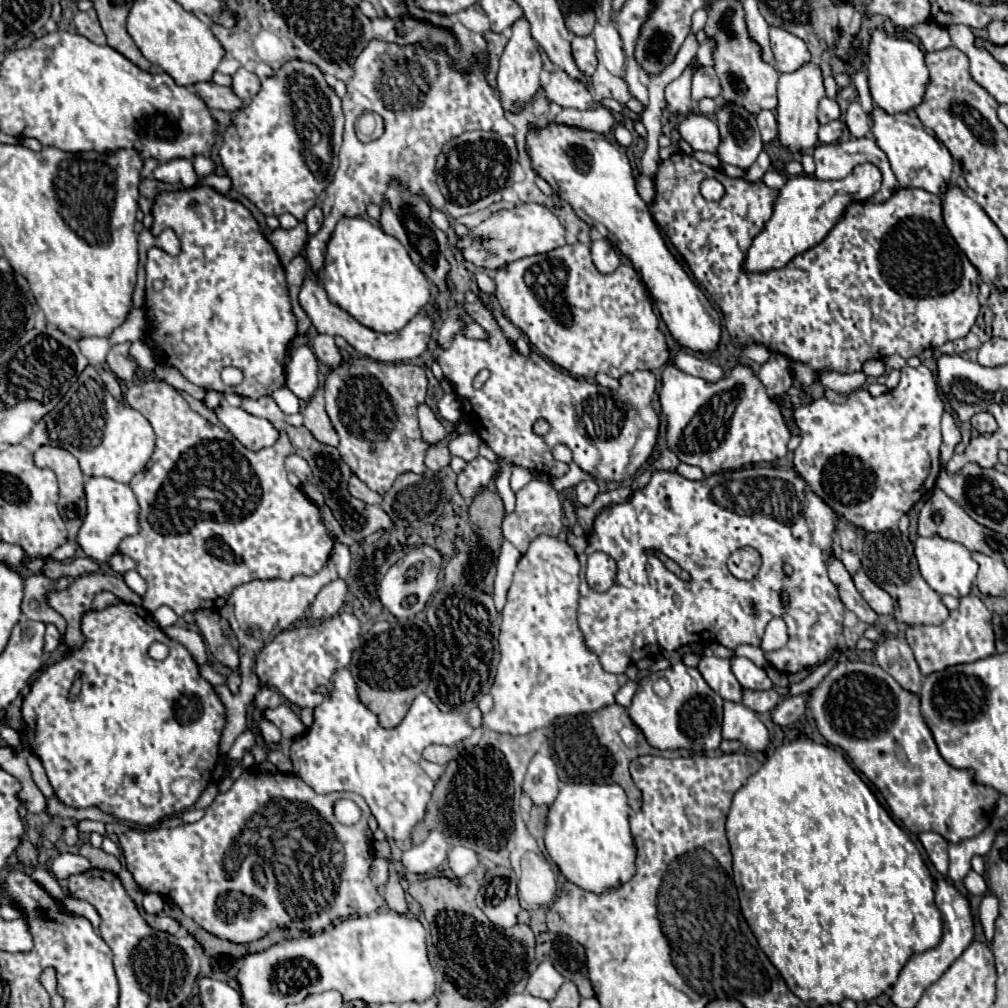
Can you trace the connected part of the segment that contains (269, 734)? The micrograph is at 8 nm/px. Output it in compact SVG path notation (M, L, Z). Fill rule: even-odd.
M261 716L261 720L259 720L259 730L261 730L263 740L265 740L267 744L275 744L275 742L281 740L281 732L279 732L267 718L263 718L263 716Z

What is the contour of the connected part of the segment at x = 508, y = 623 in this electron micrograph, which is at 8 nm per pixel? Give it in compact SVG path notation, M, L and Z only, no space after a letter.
M541 536L541 538L535 538L529 546L529 550L521 556L519 564L517 564L517 570L515 570L515 576L513 576L513 584L509 588L509 594L507 594L507 604L501 612L501 634L499 634L499 652L501 652L501 660L499 660L499 666L497 666L497 674L495 674L495 682L491 686L491 696L493 696L493 710L489 714L483 716L483 724L487 728L493 728L495 732L507 732L507 734L513 734L513 736L523 736L523 734L529 734L537 728L545 728L549 726L555 718L559 716L569 716L569 714L585 714L585 712L593 712L593 710L599 710L603 706L609 706L615 702L615 692L627 682L627 676L621 674L609 674L601 668L601 664L597 662L597 656L591 654L591 650L585 646L583 638L581 638L581 632L579 632L579 626L577 626L577 602L579 602L580 593L580 569L581 565L573 548L567 544L567 542L559 542L557 538L549 538L549 536Z

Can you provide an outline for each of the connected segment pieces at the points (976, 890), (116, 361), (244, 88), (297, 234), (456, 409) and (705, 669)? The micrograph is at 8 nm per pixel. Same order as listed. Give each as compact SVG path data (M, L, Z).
M971 870L967 876L965 876L963 884L965 884L965 888L967 888L967 890L969 890L973 896L983 896L983 894L987 892L987 884L985 884L983 876L975 874L973 870Z
M117 344L107 354L107 366L117 378L123 380L131 380L137 372L137 364L127 352L129 352L129 344Z
M239 68L239 70L235 72L235 76L233 76L231 90L233 90L243 102L251 102L251 98L253 98L255 92L259 90L259 86L261 86L261 82L259 82L259 78L257 78L253 72L249 72L249 70L245 70L245 68Z
M299 222L299 224L297 224L295 228L291 228L291 230L283 230L283 228L273 230L267 240L269 240L269 242L273 244L273 248L277 250L281 264L287 266L293 256L297 256L297 254L303 252L307 238L309 238L307 226L305 226L305 222Z
M449 394L437 406L439 406L439 414L445 420L449 420L453 424L459 422L459 418L461 418L461 398L455 398L455 394Z
M703 656L699 662L699 672L723 700L731 700L737 704L743 700L743 688L731 670L731 658Z

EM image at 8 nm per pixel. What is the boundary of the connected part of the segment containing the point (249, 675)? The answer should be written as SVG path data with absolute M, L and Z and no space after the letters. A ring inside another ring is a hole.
M329 560L321 572L313 574L313 576L293 576L291 580L251 580L247 584L241 584L229 598L229 604L233 606L233 632L237 636L239 642L239 658L241 658L241 688L239 694L231 694L226 685L217 686L216 693L223 706L225 706L225 728L223 728L223 736L219 742L219 752L227 754L229 748L233 746L235 738L241 736L247 728L247 704L253 702L253 696L259 690L259 680L253 672L255 666L255 658L261 652L261 648L265 646L265 642L269 642L269 638L273 638L273 634L277 634L277 630L287 630L289 626L293 626L297 620L305 618L315 596L319 594L319 590L329 584L333 578L337 578L337 570L335 564Z

